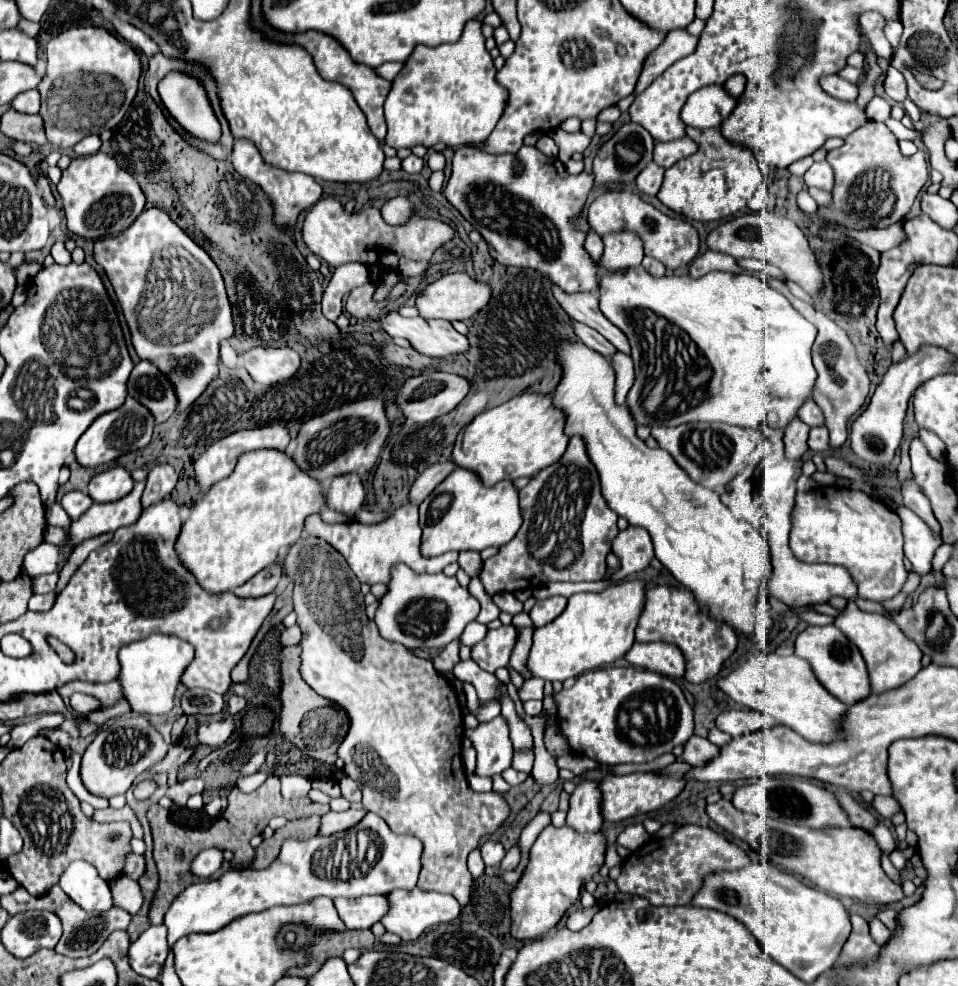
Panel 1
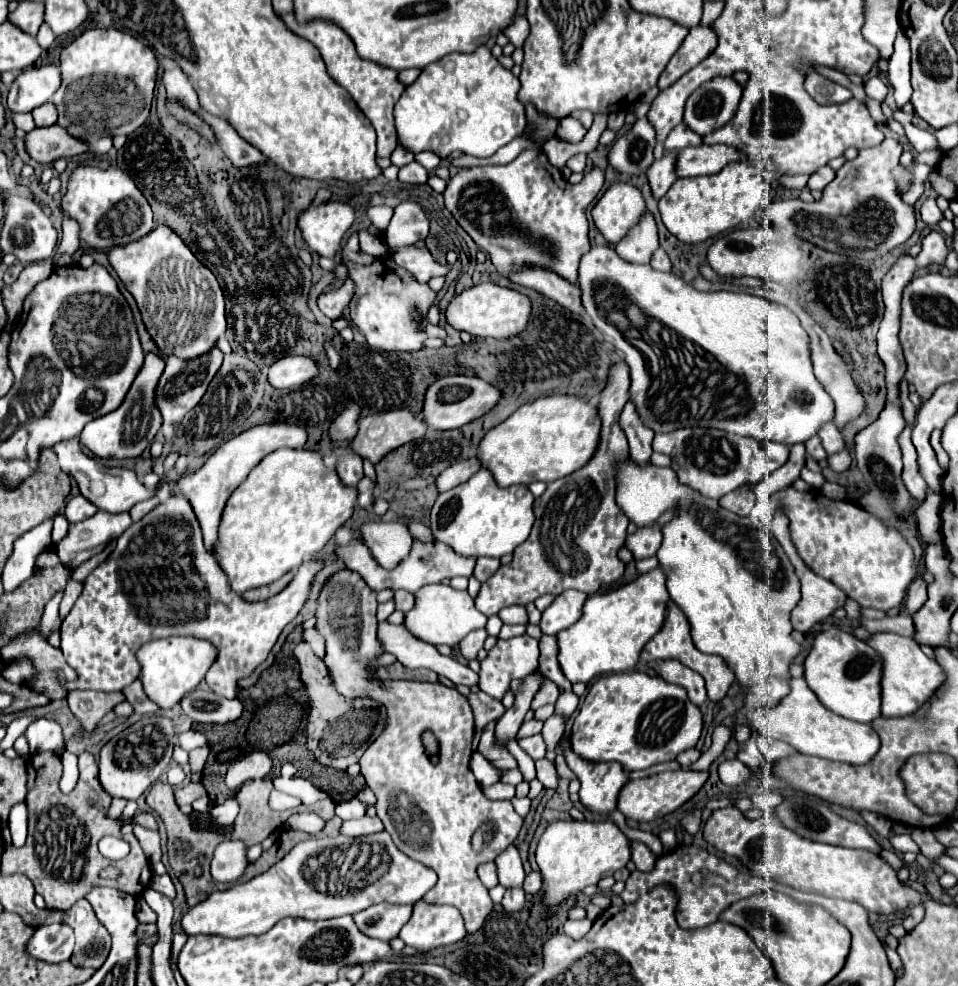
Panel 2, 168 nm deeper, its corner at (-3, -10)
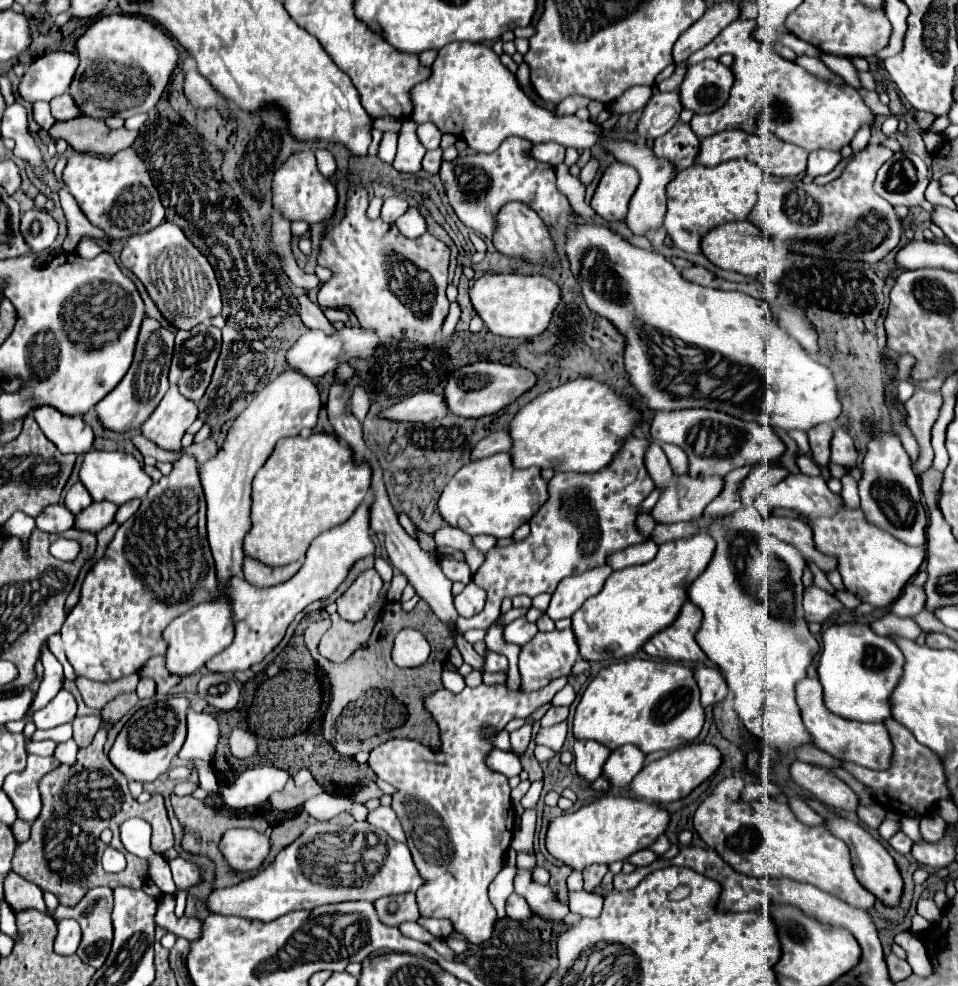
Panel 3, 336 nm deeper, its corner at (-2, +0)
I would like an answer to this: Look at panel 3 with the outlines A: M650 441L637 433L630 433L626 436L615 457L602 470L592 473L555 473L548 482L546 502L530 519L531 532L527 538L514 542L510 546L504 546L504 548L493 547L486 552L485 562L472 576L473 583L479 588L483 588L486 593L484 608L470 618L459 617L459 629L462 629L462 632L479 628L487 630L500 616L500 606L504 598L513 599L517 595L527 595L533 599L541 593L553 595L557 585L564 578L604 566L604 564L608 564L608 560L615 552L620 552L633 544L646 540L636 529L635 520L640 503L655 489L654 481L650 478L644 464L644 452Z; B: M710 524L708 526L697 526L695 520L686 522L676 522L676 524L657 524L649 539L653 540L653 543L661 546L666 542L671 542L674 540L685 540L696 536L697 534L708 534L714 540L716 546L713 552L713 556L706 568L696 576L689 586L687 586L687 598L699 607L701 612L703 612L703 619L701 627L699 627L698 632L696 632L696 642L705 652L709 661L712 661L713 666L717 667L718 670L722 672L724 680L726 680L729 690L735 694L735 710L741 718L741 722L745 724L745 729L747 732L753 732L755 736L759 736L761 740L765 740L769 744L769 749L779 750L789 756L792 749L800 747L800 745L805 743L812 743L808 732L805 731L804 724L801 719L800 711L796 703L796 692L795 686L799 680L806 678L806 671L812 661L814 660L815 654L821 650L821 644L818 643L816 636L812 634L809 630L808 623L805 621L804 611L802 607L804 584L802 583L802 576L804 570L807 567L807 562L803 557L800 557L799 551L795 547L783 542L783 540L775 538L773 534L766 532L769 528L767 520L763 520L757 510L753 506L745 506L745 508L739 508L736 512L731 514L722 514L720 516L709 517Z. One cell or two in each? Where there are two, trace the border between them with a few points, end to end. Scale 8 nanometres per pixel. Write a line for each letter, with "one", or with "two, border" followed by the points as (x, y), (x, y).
A: one
B: one

